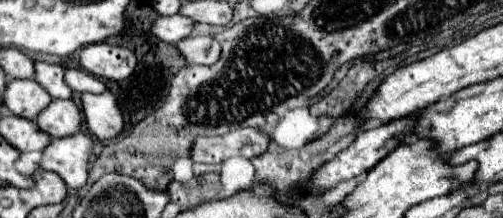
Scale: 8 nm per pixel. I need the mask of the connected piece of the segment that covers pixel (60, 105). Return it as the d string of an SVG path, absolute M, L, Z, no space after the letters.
M52 100L38 114L38 126L52 138L66 138L82 132L82 112L74 100Z

